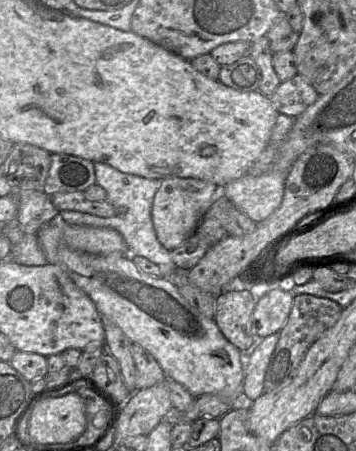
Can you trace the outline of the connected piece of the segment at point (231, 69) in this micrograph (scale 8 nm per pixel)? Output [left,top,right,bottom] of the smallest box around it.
[218,56,261,92]

